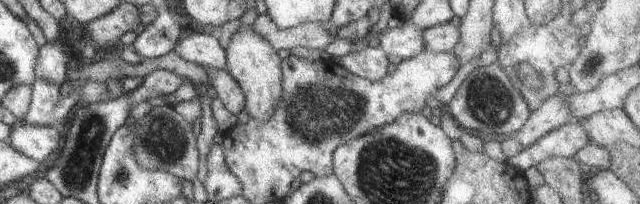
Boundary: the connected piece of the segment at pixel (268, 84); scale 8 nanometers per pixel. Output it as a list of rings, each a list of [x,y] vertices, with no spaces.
[[[243,23],[230,37],[226,51],[225,70],[239,83],[245,95],[244,110],[258,121],[269,121],[275,107],[281,101],[281,63],[277,49],[269,45],[259,33],[253,31],[251,25]]]

